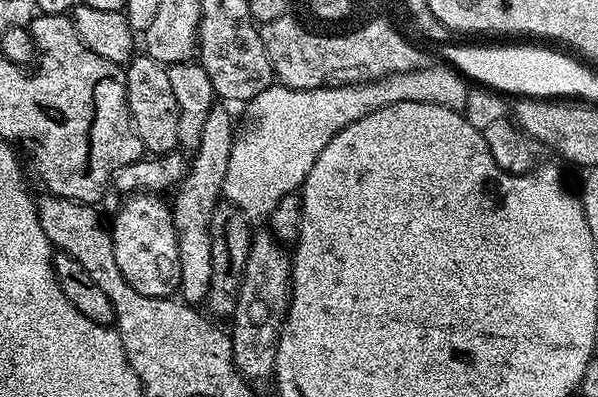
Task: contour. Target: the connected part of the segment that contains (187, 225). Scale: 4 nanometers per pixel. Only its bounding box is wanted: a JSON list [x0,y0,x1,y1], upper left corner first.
[171,106,236,306]

